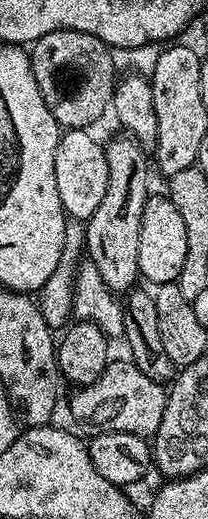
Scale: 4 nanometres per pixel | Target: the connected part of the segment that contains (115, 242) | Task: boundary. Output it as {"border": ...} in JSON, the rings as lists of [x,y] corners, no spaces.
{"border":[[[121,135],[115,139],[111,145],[105,146],[106,158],[108,159],[108,191],[104,191],[104,199],[100,199],[100,207],[96,207],[96,211],[92,211],[89,221],[85,222],[84,228],[86,231],[86,247],[85,252],[88,254],[88,260],[96,265],[100,276],[104,279],[104,283],[115,295],[125,295],[130,292],[131,288],[137,286],[140,281],[140,274],[138,271],[138,260],[140,259],[140,219],[144,215],[144,203],[148,196],[148,190],[146,190],[146,157],[148,161],[148,153],[143,146],[139,145],[133,137],[129,135]]]}

